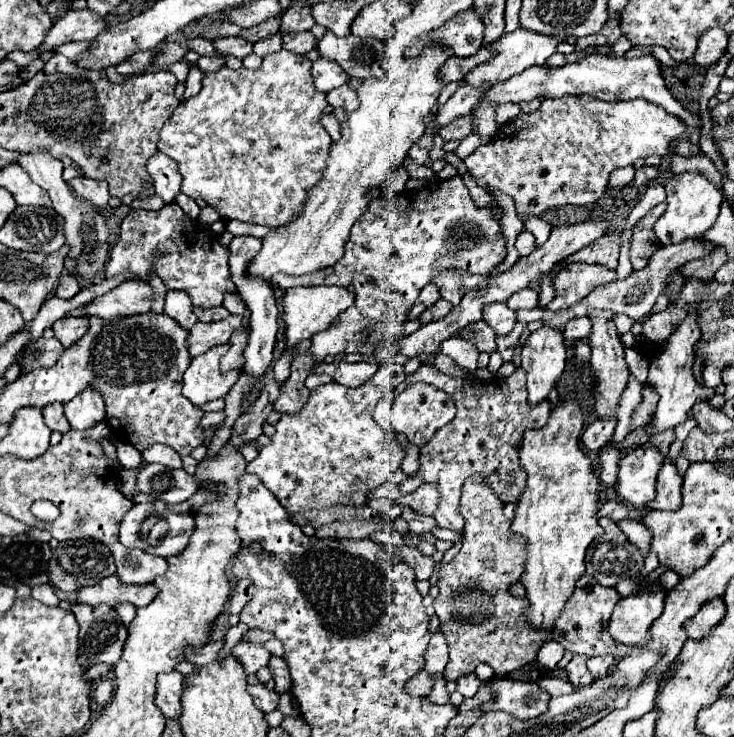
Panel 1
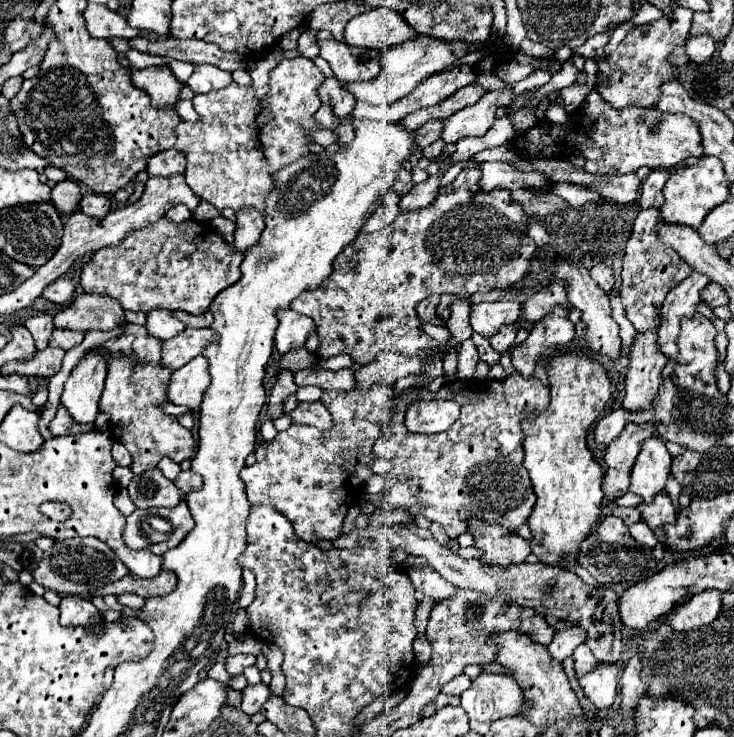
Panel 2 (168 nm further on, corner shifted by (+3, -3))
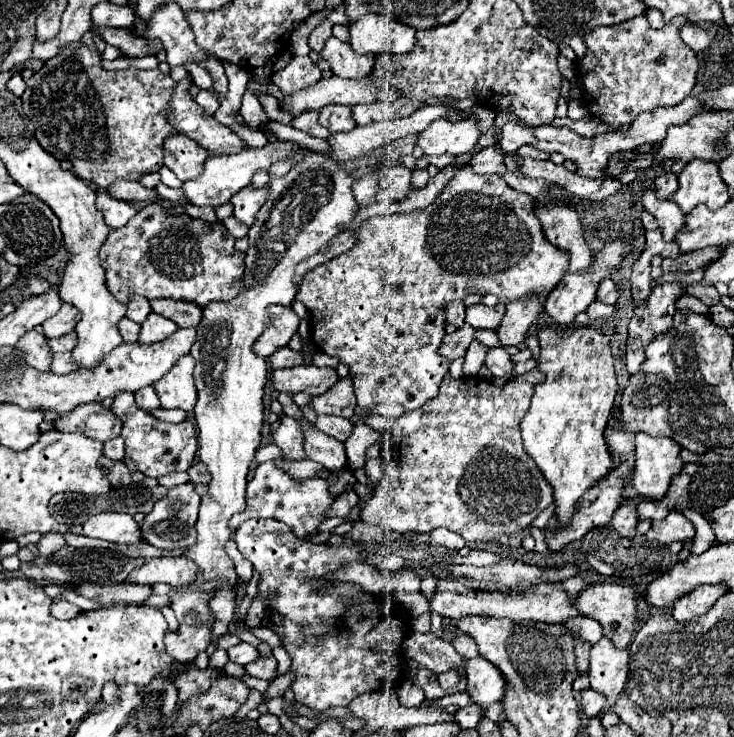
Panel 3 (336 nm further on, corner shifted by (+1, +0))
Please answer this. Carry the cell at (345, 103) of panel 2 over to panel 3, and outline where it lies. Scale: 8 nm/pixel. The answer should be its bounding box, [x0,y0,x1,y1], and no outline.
[321,105,357,131]

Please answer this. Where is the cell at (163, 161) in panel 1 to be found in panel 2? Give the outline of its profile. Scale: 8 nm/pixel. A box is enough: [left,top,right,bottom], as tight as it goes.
[147,148,187,176]

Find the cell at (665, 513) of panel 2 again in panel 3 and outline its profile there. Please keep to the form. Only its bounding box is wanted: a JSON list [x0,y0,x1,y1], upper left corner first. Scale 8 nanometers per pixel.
[647,511,695,545]

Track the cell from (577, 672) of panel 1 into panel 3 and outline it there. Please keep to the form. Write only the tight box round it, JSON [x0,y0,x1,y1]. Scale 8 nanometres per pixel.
[589,637,629,719]

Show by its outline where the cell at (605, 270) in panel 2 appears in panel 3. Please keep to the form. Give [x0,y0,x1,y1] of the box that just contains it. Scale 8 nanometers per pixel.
[597,279,617,303]

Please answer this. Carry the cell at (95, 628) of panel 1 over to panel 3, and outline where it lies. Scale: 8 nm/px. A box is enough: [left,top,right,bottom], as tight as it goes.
[51,601,81,619]

